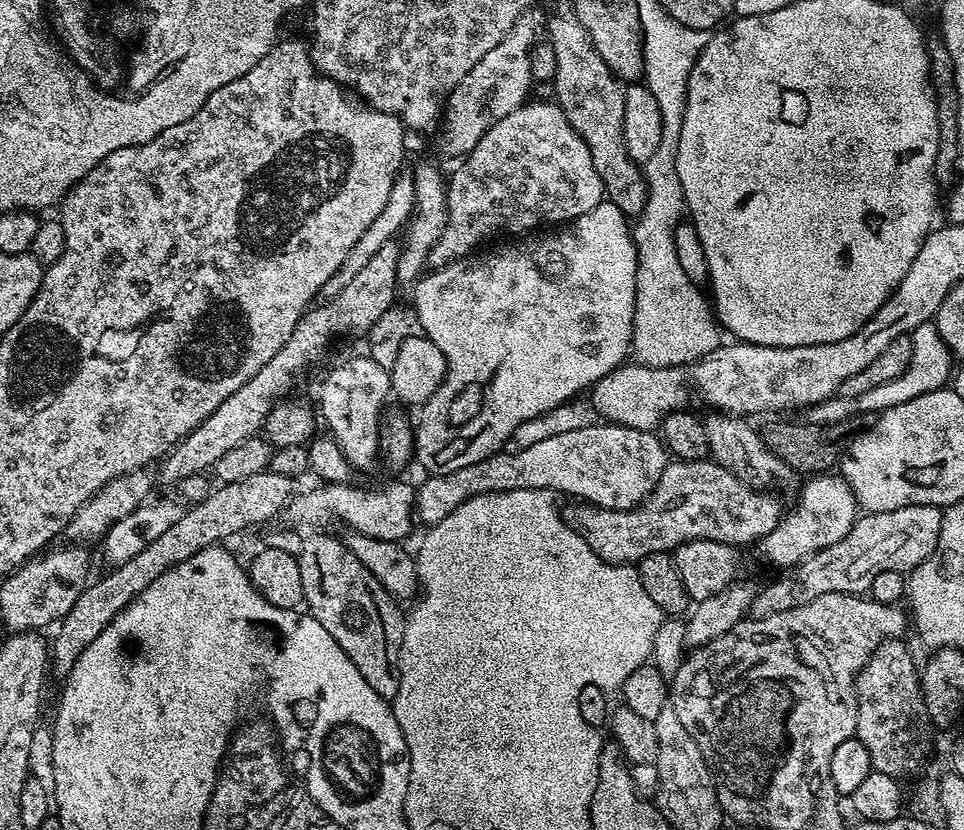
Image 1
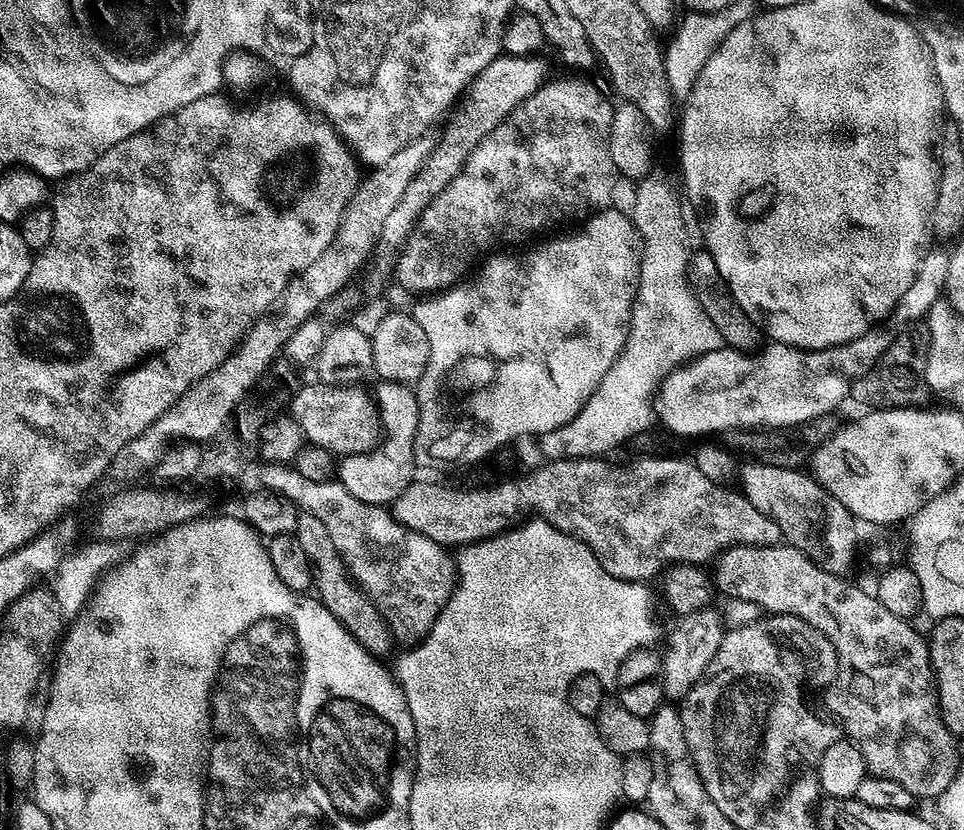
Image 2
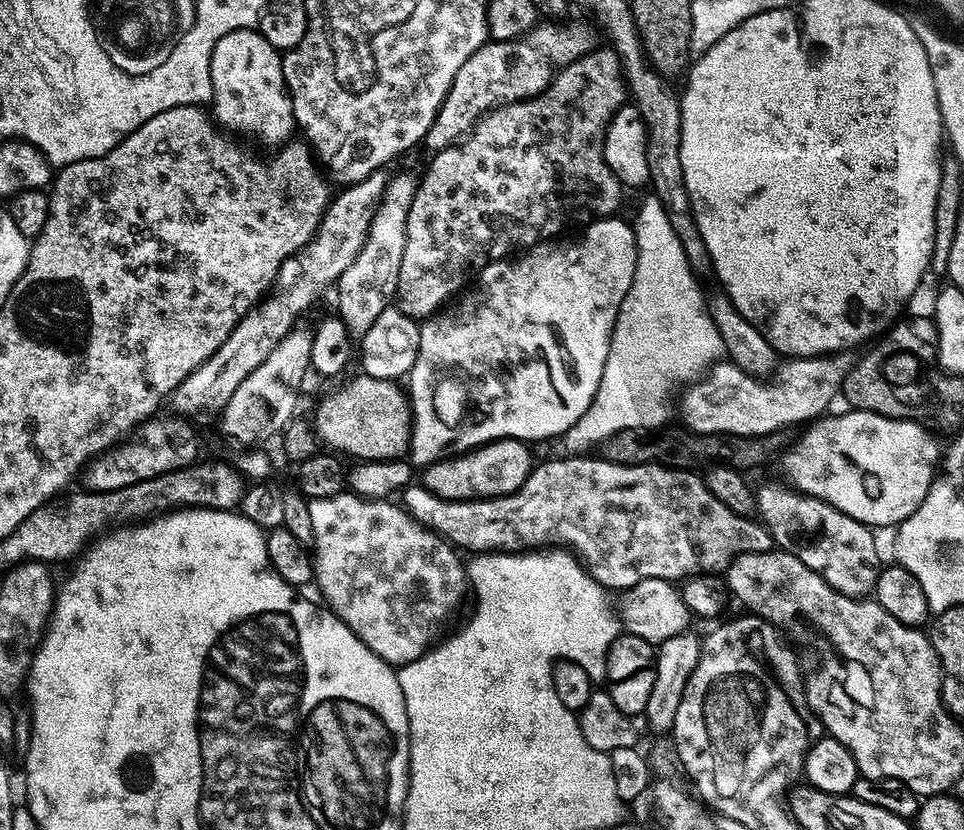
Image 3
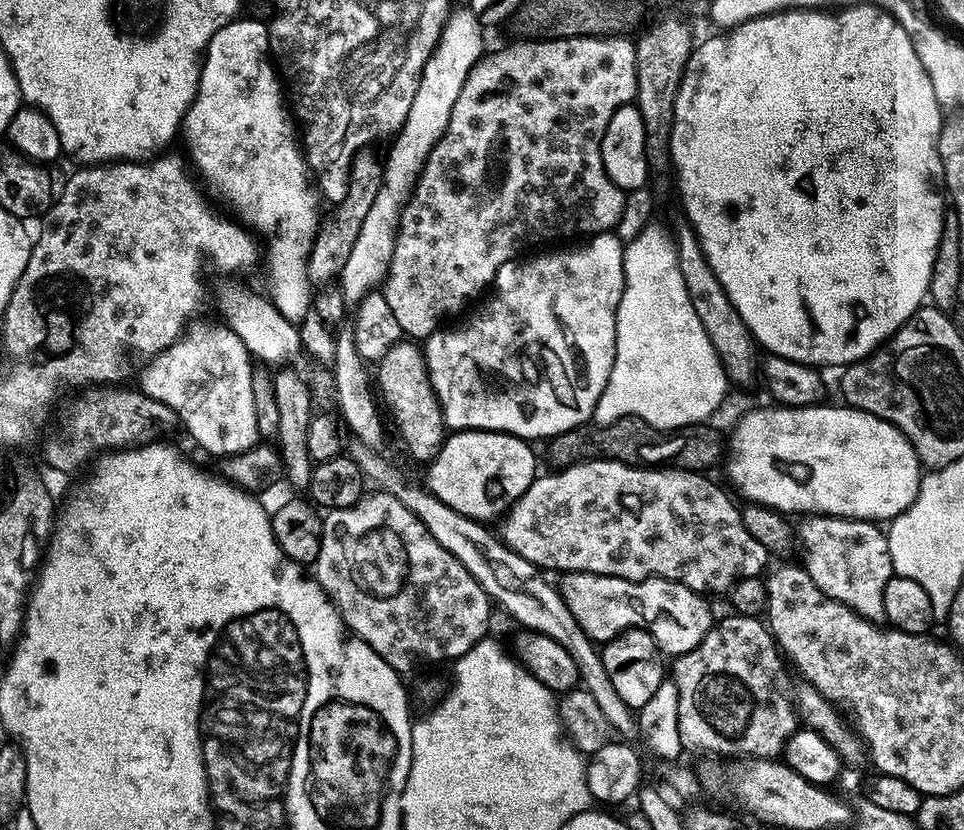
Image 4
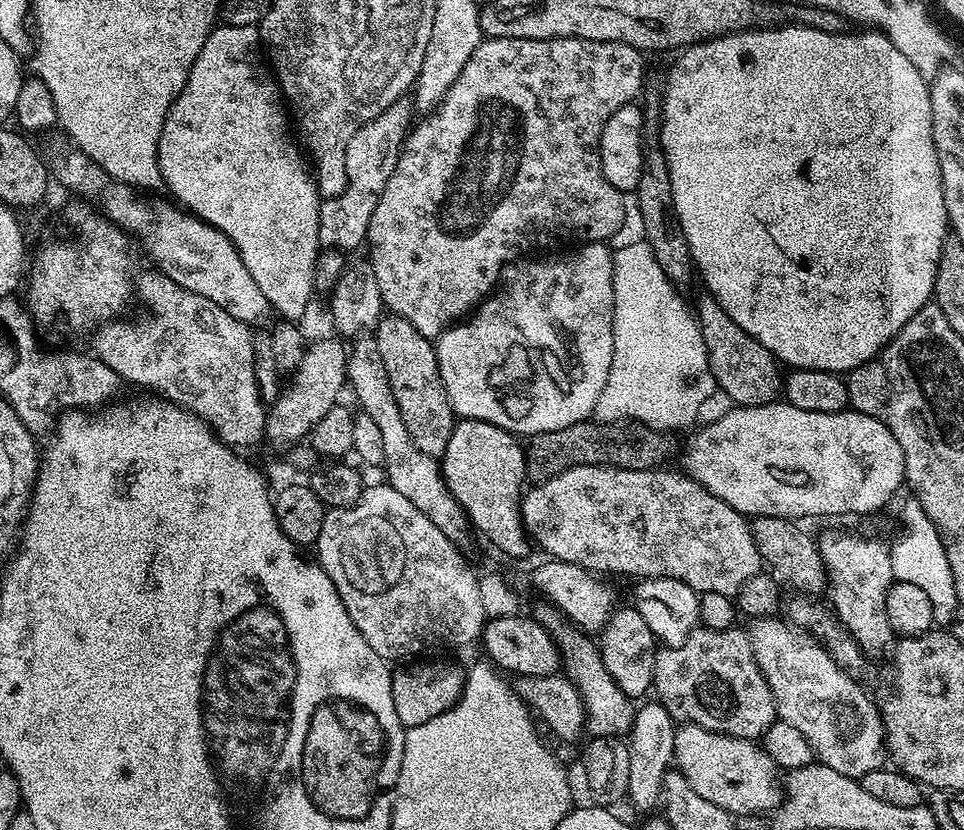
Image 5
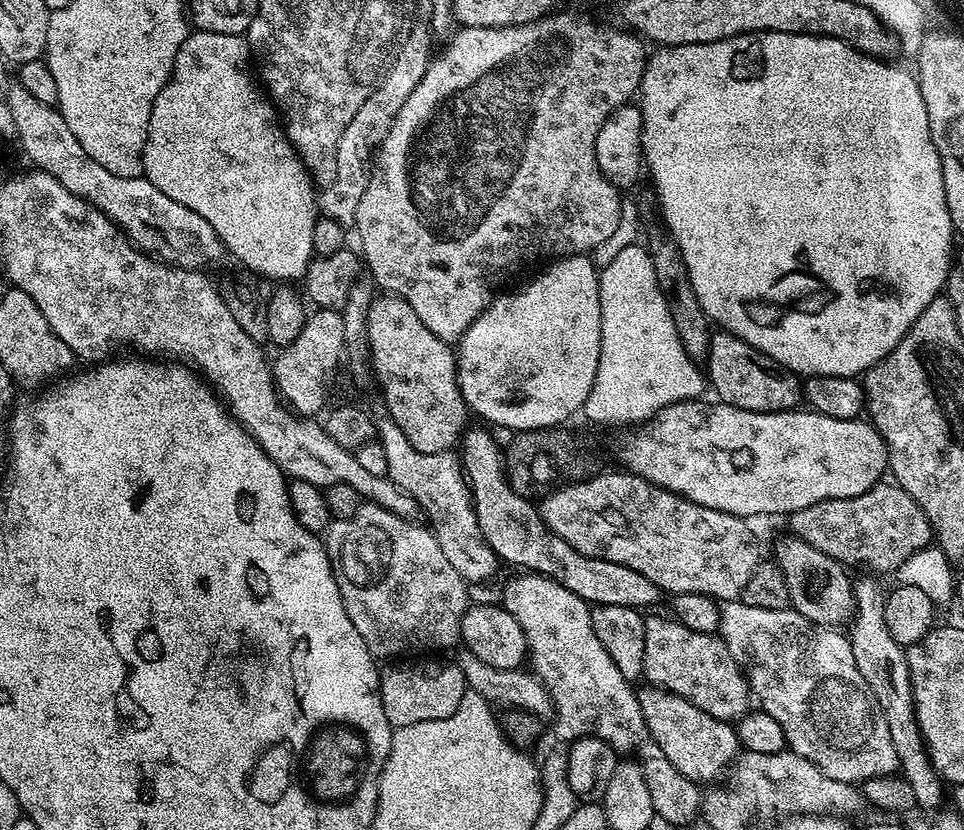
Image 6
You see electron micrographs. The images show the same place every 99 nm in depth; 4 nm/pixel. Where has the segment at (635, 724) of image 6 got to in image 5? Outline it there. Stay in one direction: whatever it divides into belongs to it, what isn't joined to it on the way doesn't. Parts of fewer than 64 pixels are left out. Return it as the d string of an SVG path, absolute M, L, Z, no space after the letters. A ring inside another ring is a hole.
M546 607L548 608L542 609L538 614L538 620L548 630L559 649L563 675L571 681L572 687L576 689L576 693L580 695L580 700L584 703L587 731L592 736L613 738L627 733L632 726L634 704L629 696L616 685L614 678L610 678L600 657L597 641L580 628L565 622L555 607Z

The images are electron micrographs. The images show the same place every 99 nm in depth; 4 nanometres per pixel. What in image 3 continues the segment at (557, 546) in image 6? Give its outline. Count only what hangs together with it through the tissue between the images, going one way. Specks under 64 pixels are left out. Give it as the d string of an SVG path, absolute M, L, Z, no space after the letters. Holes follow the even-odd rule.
M493 440L471 452L461 453L447 460L429 465L423 472L422 483L432 493L444 500L462 501L492 499L508 496L523 486L534 467L529 445L520 440Z

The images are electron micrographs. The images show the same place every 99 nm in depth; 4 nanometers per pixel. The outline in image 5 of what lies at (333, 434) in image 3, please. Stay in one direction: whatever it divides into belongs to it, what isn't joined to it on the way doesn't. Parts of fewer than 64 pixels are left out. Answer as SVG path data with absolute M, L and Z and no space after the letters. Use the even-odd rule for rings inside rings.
M391 314L385 315L376 325L374 337L390 378L390 390L399 423L410 430L410 438L414 438L414 446L418 446L422 454L442 457L458 417L452 410L452 403L440 377L435 343L429 337L418 334L410 322Z

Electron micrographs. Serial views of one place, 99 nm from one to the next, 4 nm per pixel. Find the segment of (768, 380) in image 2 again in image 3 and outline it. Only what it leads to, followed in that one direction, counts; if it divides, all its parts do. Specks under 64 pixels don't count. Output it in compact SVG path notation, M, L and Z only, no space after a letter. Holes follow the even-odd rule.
M833 354L792 358L785 363L788 364L785 368L783 365L779 369L780 380L771 382L755 380L731 362L717 363L683 393L683 423L697 434L763 437L767 432L787 429L787 424L807 425L825 415L831 409L828 407L832 399L841 395L844 378L854 363L850 357L848 354Z

